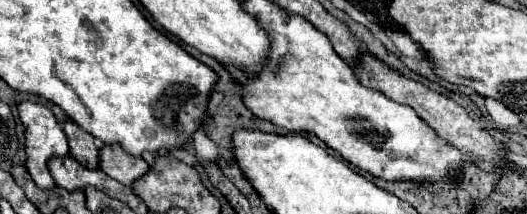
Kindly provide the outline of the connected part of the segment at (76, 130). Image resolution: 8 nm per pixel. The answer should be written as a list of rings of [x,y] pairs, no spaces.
[[[65,121],[63,131],[69,139],[69,155],[75,157],[77,161],[81,161],[81,165],[85,165],[89,169],[97,169],[99,151],[93,143],[93,137],[87,131],[83,131],[79,125],[75,125],[73,121]]]

